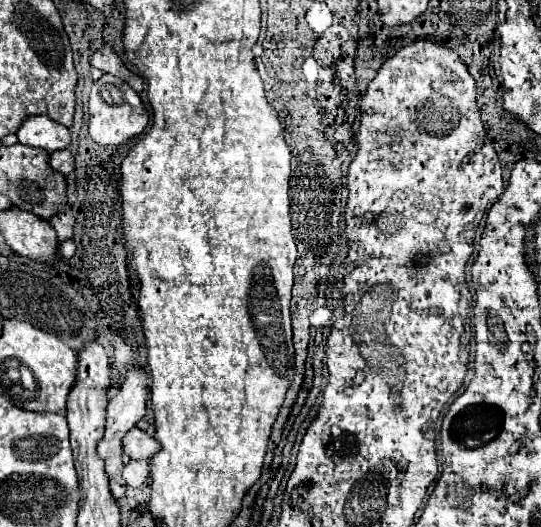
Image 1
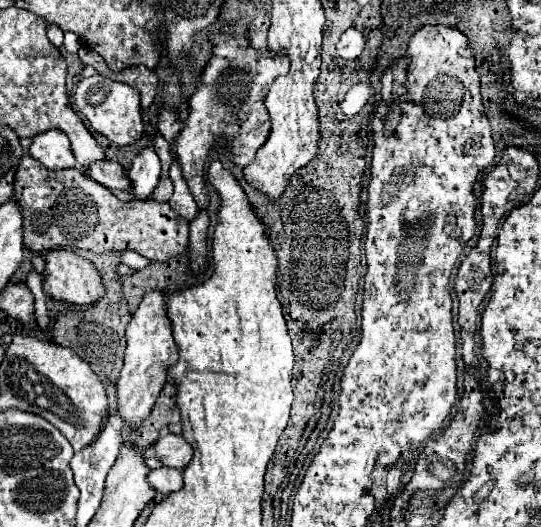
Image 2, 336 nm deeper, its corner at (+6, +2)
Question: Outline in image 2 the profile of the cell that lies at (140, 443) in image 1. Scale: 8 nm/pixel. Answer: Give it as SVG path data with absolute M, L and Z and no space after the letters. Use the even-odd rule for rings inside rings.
M166 434L154 442L154 456L162 460L164 466L180 470L192 462L194 448L186 440L182 440L182 436Z

